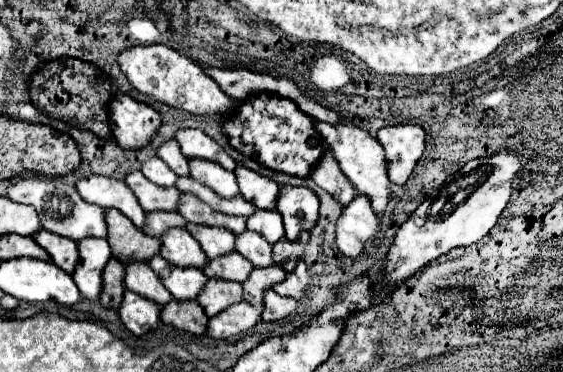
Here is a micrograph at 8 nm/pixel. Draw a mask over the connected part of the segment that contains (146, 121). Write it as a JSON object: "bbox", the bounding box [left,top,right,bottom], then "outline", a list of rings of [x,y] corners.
{"bbox":[109,95,161,151],"outline":[[[119,95],[113,99],[113,105],[109,105],[109,123],[121,149],[139,151],[157,135],[161,115],[149,105],[137,103],[127,95]]]}

